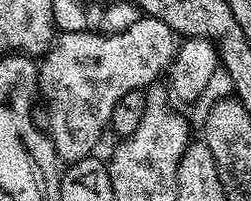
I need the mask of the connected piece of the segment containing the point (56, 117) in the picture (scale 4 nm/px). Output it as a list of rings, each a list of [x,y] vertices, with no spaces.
[[[149,16],[139,17],[136,24],[132,24],[132,28],[124,28],[124,32],[119,34],[103,34],[101,32],[93,32],[90,34],[89,29],[82,31],[68,33],[59,33],[56,41],[53,45],[46,50],[44,57],[41,59],[38,66],[38,88],[40,91],[40,102],[46,105],[46,122],[44,121],[45,129],[48,131],[52,144],[54,145],[55,152],[58,153],[59,159],[63,163],[69,164],[71,162],[79,162],[81,158],[91,157],[95,153],[94,150],[98,146],[98,141],[102,138],[102,133],[107,133],[110,125],[110,117],[112,116],[112,108],[116,108],[116,100],[120,100],[120,96],[124,96],[128,92],[133,90],[142,90],[143,88],[149,88],[157,83],[159,79],[167,73],[167,69],[171,62],[175,61],[176,54],[174,49],[177,48],[179,39],[176,37],[174,30],[168,25],[164,24],[158,18],[152,18]]]

